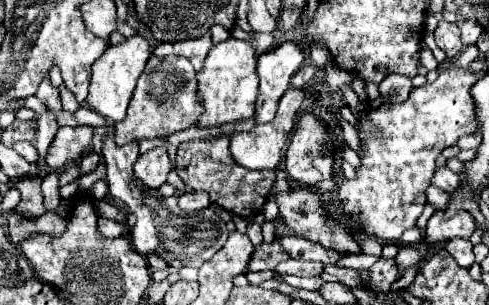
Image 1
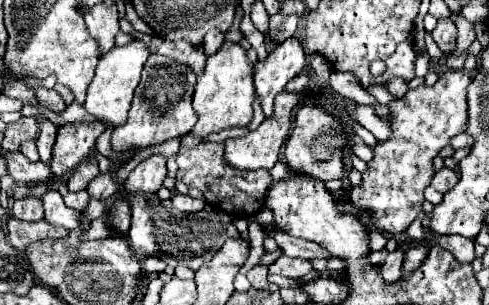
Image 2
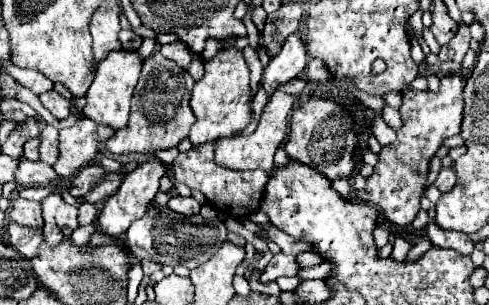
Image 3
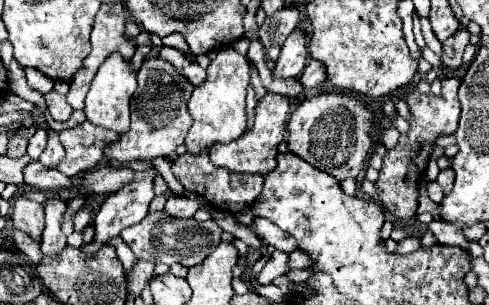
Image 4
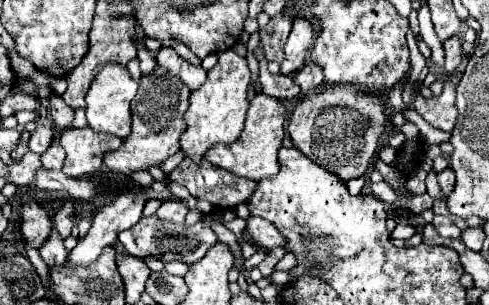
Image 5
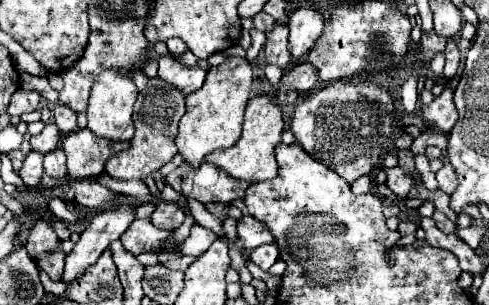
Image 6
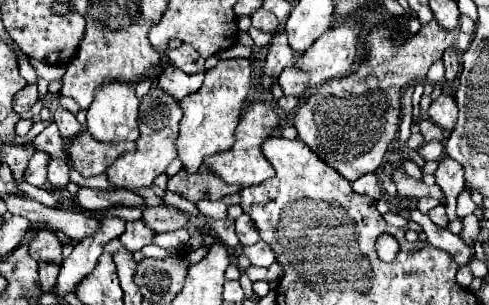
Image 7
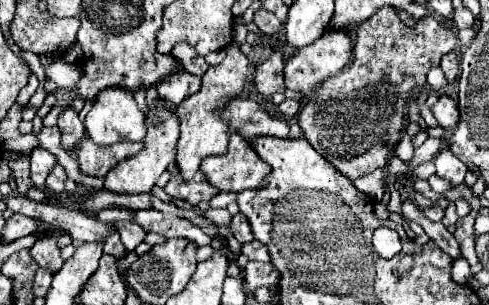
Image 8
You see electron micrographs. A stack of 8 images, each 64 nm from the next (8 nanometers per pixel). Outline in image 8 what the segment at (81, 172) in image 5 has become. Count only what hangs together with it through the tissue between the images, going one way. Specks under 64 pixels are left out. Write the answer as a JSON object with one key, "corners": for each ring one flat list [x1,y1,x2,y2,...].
{"corners":[[84,136,76,146,78,166,86,176,106,176,120,160,142,150,142,142,118,142,112,146,98,146]]}

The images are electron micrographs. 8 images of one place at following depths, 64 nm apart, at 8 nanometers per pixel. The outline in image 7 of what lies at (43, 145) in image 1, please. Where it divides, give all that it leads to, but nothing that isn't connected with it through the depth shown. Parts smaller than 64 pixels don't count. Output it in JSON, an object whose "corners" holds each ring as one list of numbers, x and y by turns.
{"corners":[[50,158,50,162,48,162,48,182,56,188,64,188,70,182,68,164,64,164,64,160]]}

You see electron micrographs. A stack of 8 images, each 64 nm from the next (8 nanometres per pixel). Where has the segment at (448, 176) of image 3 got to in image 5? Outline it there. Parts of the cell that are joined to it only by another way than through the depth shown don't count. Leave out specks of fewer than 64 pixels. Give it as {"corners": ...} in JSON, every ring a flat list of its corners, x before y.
{"corners":[[448,166,446,170,442,170,442,172,438,172,438,184,442,186,442,192,448,196,450,192,452,192,452,188,454,188,454,172,452,172,452,168]]}

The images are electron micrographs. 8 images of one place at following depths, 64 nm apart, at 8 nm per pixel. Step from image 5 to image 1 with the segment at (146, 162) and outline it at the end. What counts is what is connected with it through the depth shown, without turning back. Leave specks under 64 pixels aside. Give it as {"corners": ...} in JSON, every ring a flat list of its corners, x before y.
{"corners":[[150,56,140,80,134,88,134,96,128,104,126,118,116,122,116,144,122,146,126,142,136,142,142,138,168,138,178,130,186,130,198,122,202,114,202,104,198,96,198,80,196,70,192,68,190,60,176,58,176,56]]}

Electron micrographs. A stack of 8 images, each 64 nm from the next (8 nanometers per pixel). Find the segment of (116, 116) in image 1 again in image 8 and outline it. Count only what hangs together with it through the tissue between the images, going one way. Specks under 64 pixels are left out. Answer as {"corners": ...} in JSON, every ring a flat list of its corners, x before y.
{"corners":[[106,88,98,92,92,110,88,112,84,120,88,136,100,144,100,146,110,146,116,142,132,140,132,142,142,142,146,136,146,124,144,124,144,112,138,108,134,94,124,92,124,88]]}

